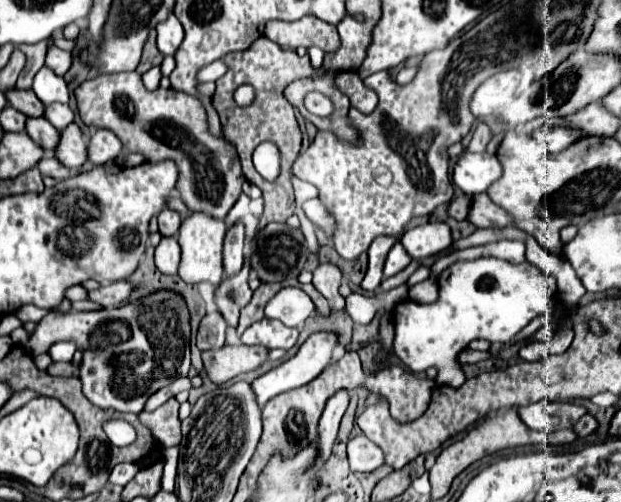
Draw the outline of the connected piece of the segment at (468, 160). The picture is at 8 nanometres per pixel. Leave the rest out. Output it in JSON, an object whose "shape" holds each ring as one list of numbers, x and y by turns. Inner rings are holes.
{"shape":[[466,152,454,166,452,180,464,194,486,192,492,182,502,176,502,166,494,154]]}

